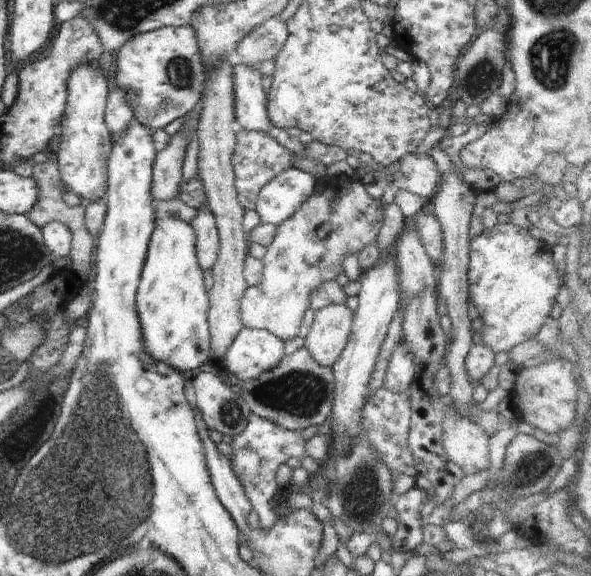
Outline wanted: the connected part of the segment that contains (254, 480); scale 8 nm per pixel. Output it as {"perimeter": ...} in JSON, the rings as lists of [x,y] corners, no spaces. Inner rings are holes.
{"perimeter":[[[251,413],[244,431],[233,437],[231,442],[231,455],[229,456],[232,472],[242,480],[242,488],[246,498],[253,504],[253,510],[259,516],[259,527],[271,528],[276,523],[277,515],[271,506],[279,488],[276,484],[276,471],[291,456],[301,458],[307,456],[304,446],[306,441],[302,439],[300,432],[283,429],[271,420]]]}

